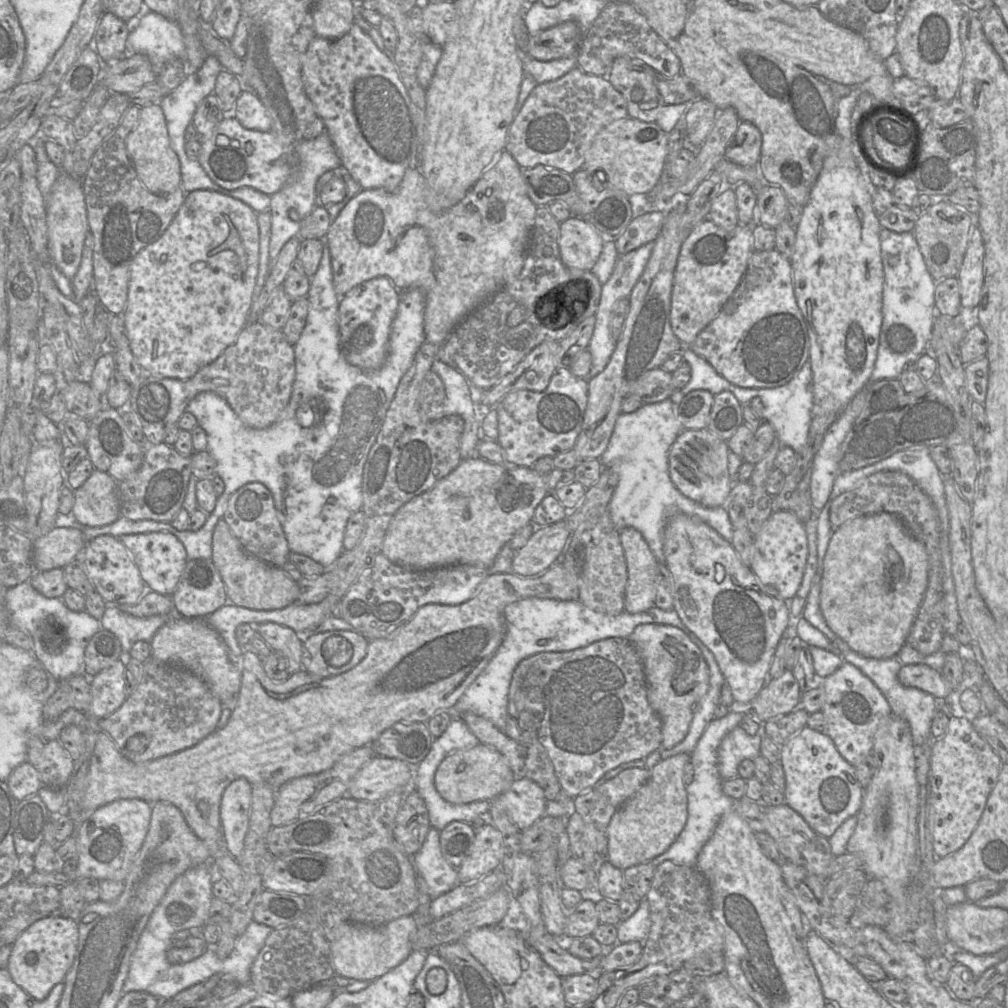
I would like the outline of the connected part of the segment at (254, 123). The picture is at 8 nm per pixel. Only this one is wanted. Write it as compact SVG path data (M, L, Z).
M242 91L231 114L246 129L271 131L271 119L254 91Z

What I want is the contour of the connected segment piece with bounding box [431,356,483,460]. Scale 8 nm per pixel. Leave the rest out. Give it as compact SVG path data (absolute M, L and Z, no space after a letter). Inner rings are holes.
M438 356L431 371L442 380L445 392L445 415L459 415L464 420L464 429L460 440L461 459L476 455L476 448L483 438L480 431L480 407L476 391L467 378L458 370L442 362Z

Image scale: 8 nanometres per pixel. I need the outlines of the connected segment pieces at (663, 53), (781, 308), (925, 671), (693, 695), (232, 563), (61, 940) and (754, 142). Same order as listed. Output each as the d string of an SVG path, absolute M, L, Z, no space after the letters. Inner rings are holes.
M610 2L583 35L577 66L587 74L607 77L613 61L621 56L642 60L664 77L681 73L678 56L651 28L646 17L629 2Z
M778 250L752 253L746 273L718 316L688 346L703 357L723 378L743 388L775 388L787 384L809 361L810 340L805 320L797 305L790 259Z
M925 664L903 665L898 680L903 686L917 688L938 700L946 699L952 691L941 673Z
M656 623L640 624L628 637L644 667L647 699L662 721L661 749L670 749L687 735L695 709L709 688L707 662L691 639L679 628Z
M223 518L218 520L214 529L212 561L224 582L228 601L237 606L253 610L274 610L285 608L297 601L298 582L283 569L265 563L246 552Z
M54 914L38 919L12 945L7 969L13 981L36 1000L47 998L52 988L64 981L73 965L78 946L76 920Z
M740 121L726 147L725 158L744 167L758 166L762 137L759 129L749 121Z

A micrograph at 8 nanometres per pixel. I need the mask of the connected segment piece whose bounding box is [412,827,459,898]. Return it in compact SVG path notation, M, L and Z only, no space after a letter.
M429 829L421 848L412 857L418 876L424 880L427 893L432 898L447 893L459 883L457 869L446 861L441 852L440 832L437 829Z

